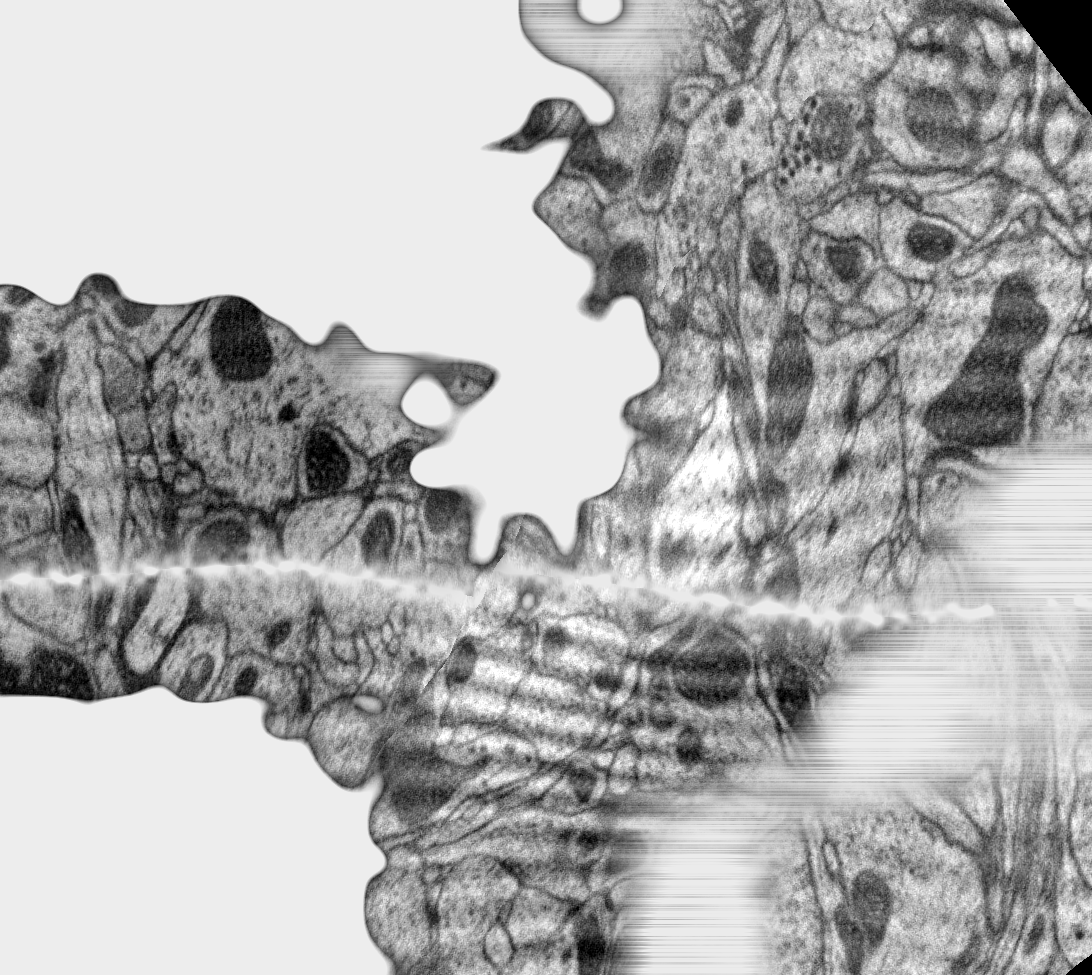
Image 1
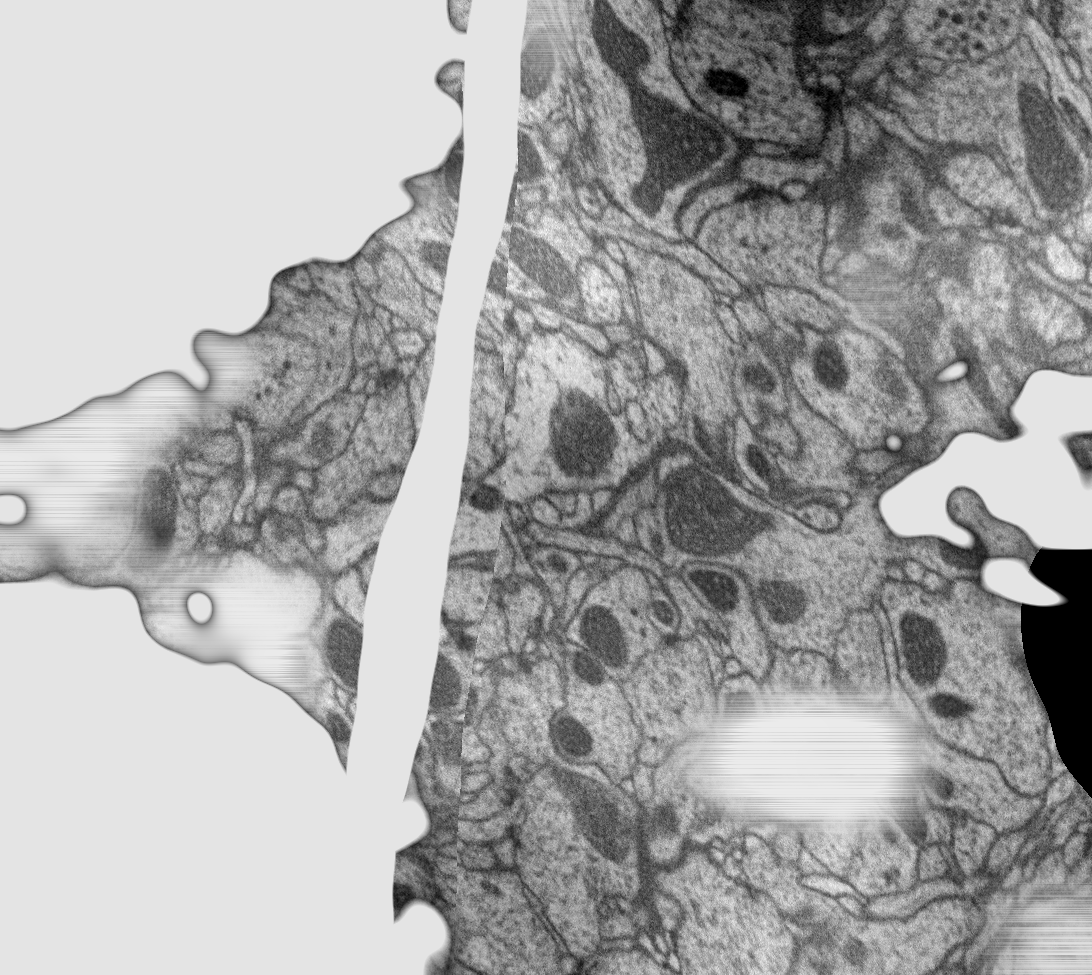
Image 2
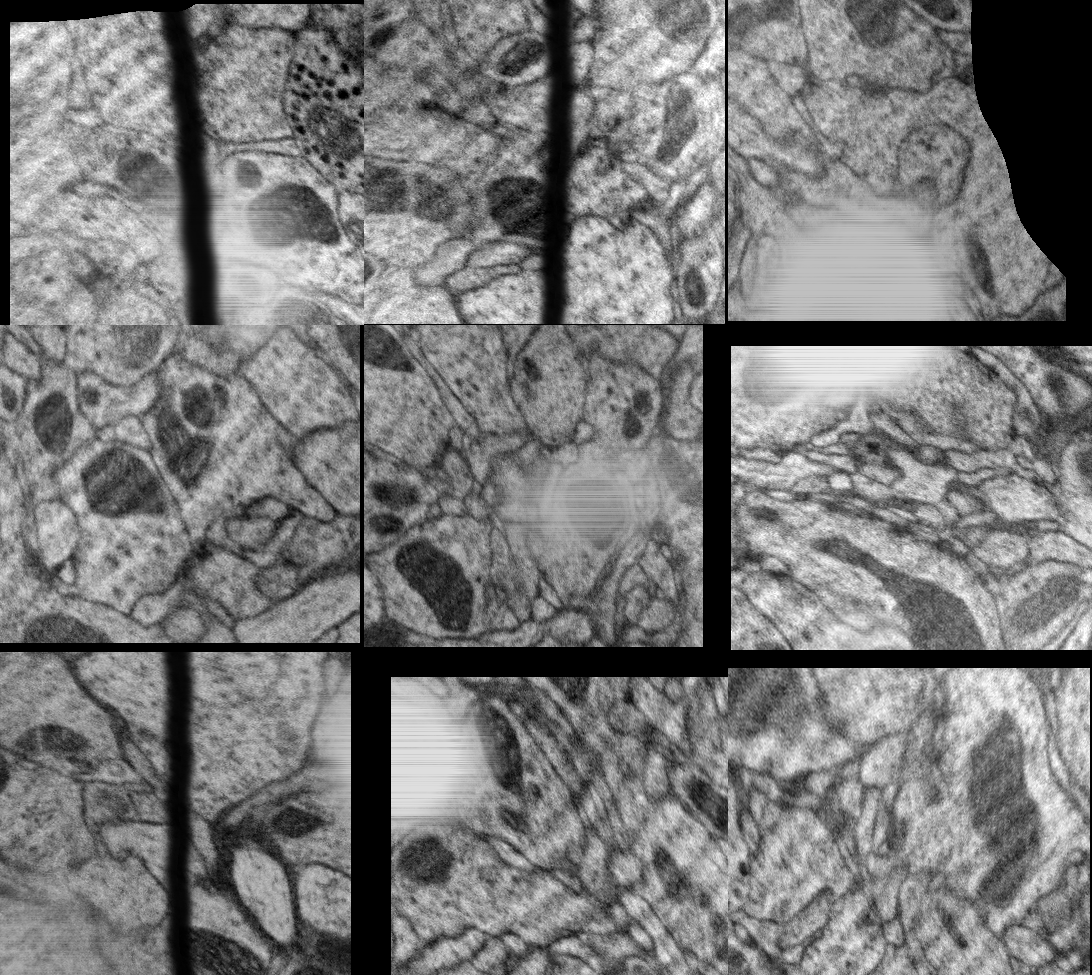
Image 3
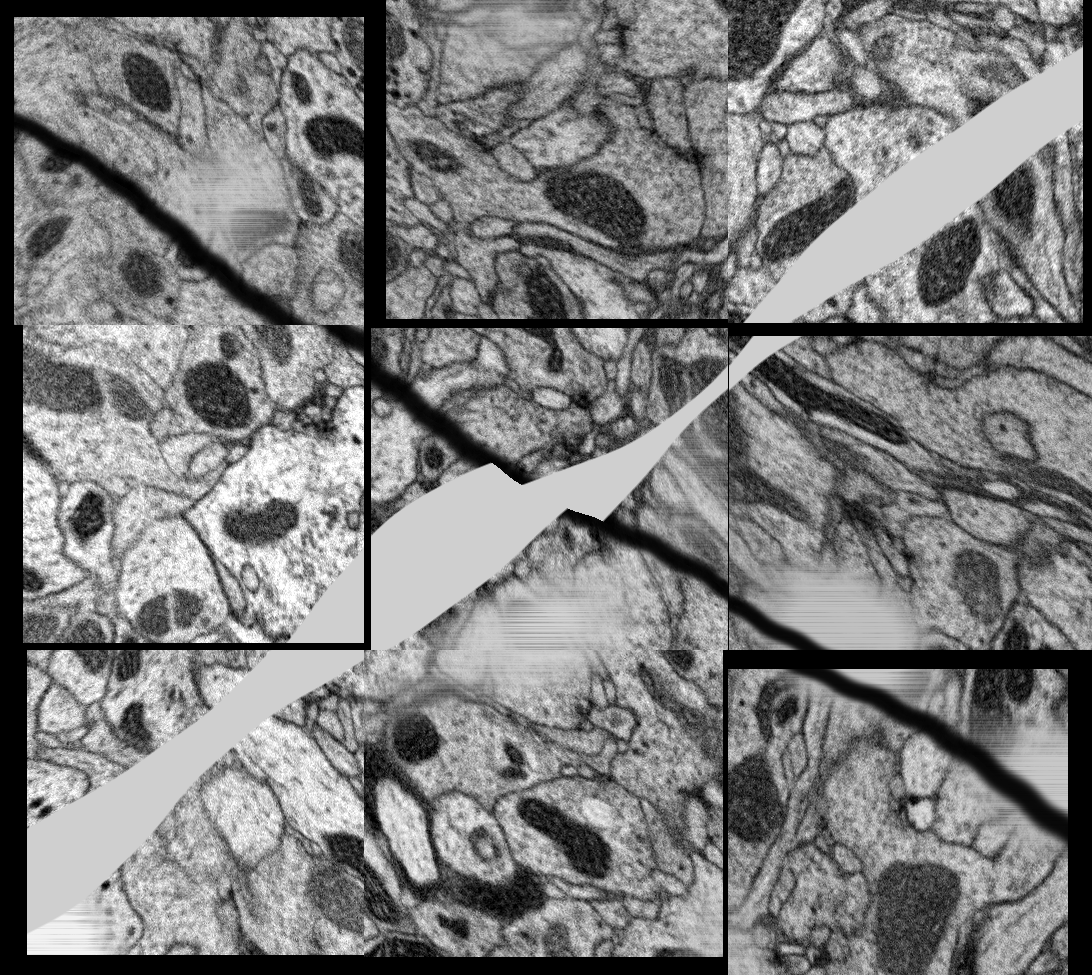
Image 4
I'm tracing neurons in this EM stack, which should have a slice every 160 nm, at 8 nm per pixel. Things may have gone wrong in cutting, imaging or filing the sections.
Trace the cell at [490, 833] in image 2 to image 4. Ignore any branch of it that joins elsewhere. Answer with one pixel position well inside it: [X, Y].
[592, 743]

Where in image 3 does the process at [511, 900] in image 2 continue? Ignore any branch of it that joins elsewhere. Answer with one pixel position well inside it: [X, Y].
[444, 578]

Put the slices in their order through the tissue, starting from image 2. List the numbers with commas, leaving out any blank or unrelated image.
2, 1, 4, 3

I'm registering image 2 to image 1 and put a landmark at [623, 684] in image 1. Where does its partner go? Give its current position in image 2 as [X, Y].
[661, 594]

